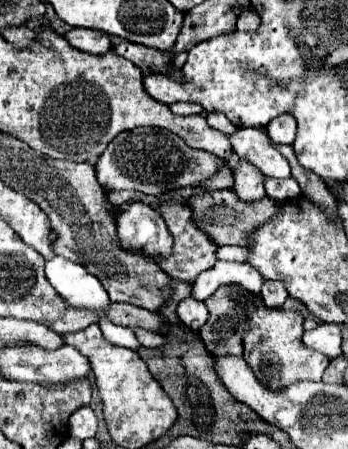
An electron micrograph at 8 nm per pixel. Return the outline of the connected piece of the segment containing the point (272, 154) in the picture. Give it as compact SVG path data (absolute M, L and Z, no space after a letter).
M253 127L239 129L231 135L231 145L239 157L249 159L257 165L267 177L275 179L289 179L291 169L287 159L269 143L267 133L261 133Z

